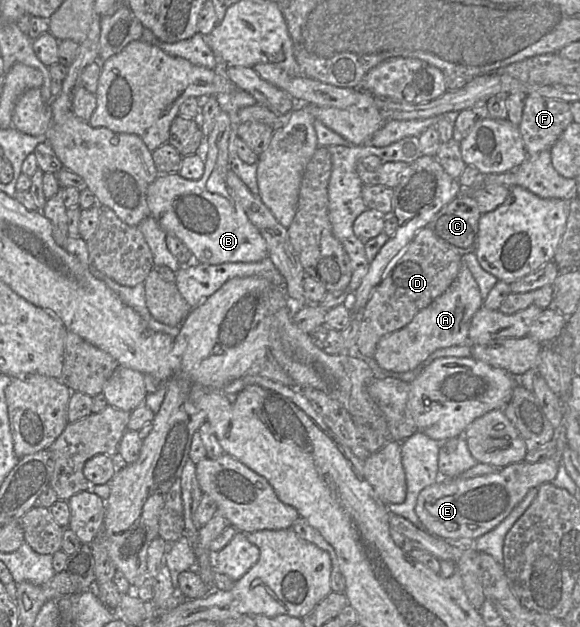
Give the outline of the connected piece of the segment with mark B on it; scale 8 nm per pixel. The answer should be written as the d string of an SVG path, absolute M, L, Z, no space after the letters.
M221 110L208 137L204 158L205 170L202 177L198 180L191 180L180 176L179 173L158 174L147 189L150 215L157 221L162 230L175 235L188 247L194 255L194 262L210 265L226 262L258 262L268 256L265 239L249 220L240 203L232 196L227 185L227 173L230 169L228 150L230 132L229 115Z

